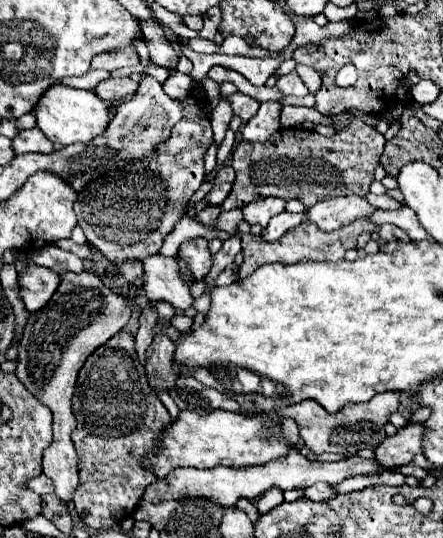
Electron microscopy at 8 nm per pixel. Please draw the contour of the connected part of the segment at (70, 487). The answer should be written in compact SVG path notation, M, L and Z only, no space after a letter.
M66 273L52 299L32 313L28 317L28 325L24 327L24 335L18 345L16 377L42 405L52 411L54 439L44 449L42 469L44 475L54 481L56 495L66 503L72 499L78 485L76 451L70 441L70 433L76 427L70 401L78 371L92 351L126 327L130 313L131 302L123 296L114 295L94 273Z

